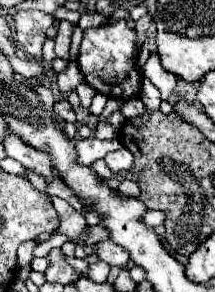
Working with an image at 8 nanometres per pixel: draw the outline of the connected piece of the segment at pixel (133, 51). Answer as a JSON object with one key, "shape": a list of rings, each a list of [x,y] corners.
{"shape":[[[125,19],[121,21],[107,21],[105,25],[93,27],[93,29],[85,29],[83,31],[83,41],[79,47],[79,69],[85,77],[85,81],[89,83],[89,87],[93,87],[95,91],[103,93],[105,97],[117,99],[117,101],[129,101],[129,99],[137,99],[141,95],[141,73],[139,73],[139,51],[141,45],[137,43],[137,31],[129,29]]]}

